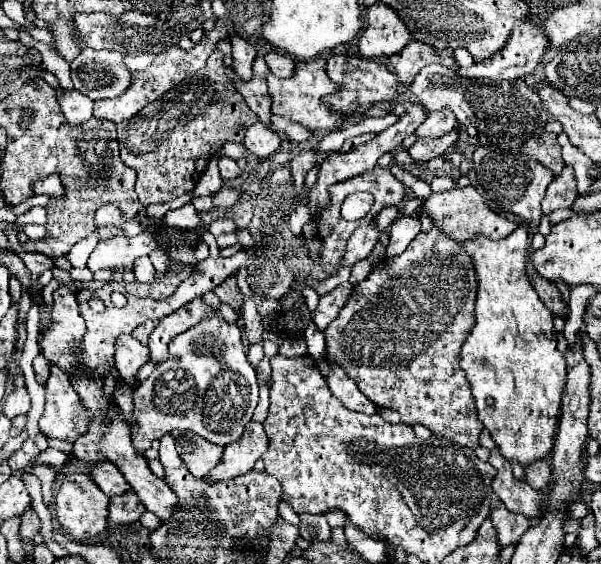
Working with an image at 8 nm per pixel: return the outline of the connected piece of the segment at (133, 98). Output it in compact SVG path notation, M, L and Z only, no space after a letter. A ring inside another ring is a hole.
M217 20L215 28L211 32L205 32L203 38L189 50L183 50L179 46L169 46L165 52L161 52L155 62L141 70L141 72L133 72L133 80L131 80L131 86L125 90L125 94L117 96L117 98L111 98L111 100L97 100L95 102L95 110L93 110L93 116L97 118L105 118L105 120L111 120L111 122L123 122L127 118L131 118L133 114L137 114L143 106L147 106L149 102L161 98L163 92L167 92L169 88L175 88L179 82L183 82L185 78L191 78L197 70L201 70L207 62L207 58L211 56L211 52L215 50L215 44L219 40L223 40L227 36L227 28L221 20Z

